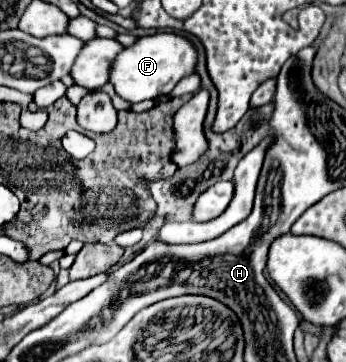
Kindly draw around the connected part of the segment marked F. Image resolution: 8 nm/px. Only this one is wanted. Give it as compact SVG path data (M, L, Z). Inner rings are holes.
M155 33L137 39L135 45L125 47L123 53L119 53L119 59L115 59L115 65L111 67L109 81L115 85L117 95L131 103L139 103L169 95L183 77L195 73L195 65L197 47L187 37L177 33Z

